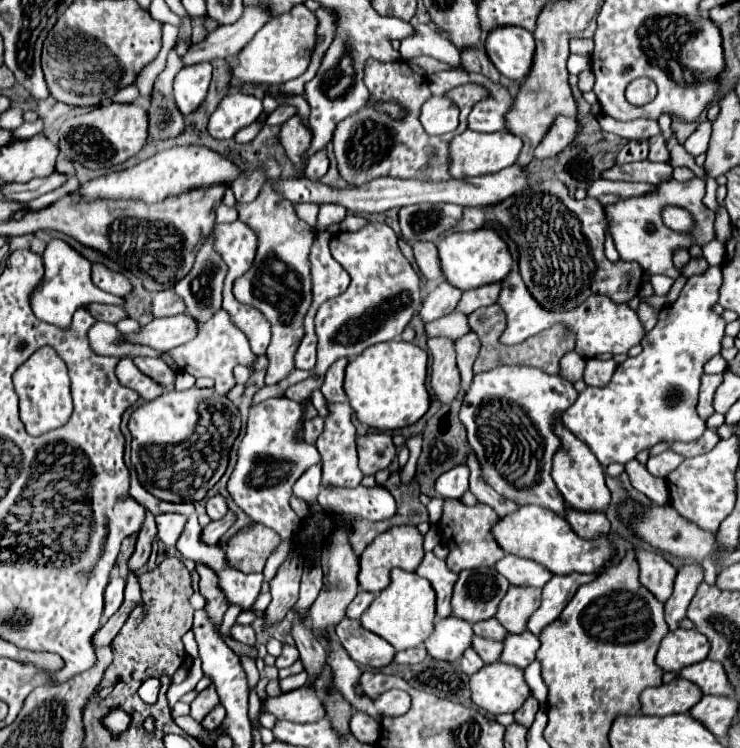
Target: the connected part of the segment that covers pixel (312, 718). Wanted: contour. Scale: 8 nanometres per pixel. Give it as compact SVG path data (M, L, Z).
M296 688L292 692L280 694L276 698L266 698L260 714L270 712L278 720L288 720L294 724L306 724L306 722L318 722L324 718L324 706L320 706L320 698L312 688Z

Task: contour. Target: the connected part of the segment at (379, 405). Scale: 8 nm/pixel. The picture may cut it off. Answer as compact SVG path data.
M390 340L366 348L360 356L348 362L344 392L356 412L360 424L378 430L398 430L414 424L430 406L426 390L428 354L416 344Z

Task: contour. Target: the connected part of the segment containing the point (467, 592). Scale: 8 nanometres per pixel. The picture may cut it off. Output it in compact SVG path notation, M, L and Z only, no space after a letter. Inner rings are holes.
M488 568L460 572L452 596L454 616L470 624L494 618L508 586L504 576Z

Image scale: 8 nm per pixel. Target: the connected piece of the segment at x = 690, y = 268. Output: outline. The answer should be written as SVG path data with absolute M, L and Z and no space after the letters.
M692 258L692 260L684 266L684 272L682 272L682 274L684 274L686 278L690 278L690 276L694 276L694 274L704 272L706 268L708 268L708 262L706 262L704 258L700 258L700 260L694 260L694 258Z

